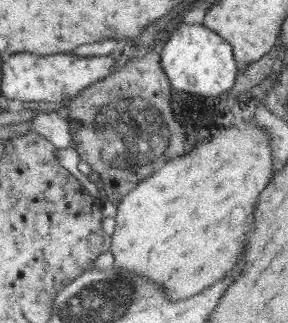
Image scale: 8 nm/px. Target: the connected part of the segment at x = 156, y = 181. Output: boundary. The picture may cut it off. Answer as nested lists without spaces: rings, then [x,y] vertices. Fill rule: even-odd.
[[[245,121],[225,127],[219,136],[210,135],[189,155],[169,160],[155,175],[147,176],[135,191],[123,198],[117,206],[116,225],[112,234],[111,253],[114,266],[133,271],[135,275],[161,285],[171,300],[182,300],[201,293],[213,283],[227,277],[231,269],[239,265],[247,249],[247,235],[255,225],[257,201],[271,181],[271,147],[268,133],[261,125]],[[223,179],[223,189],[215,189],[215,181]]]

